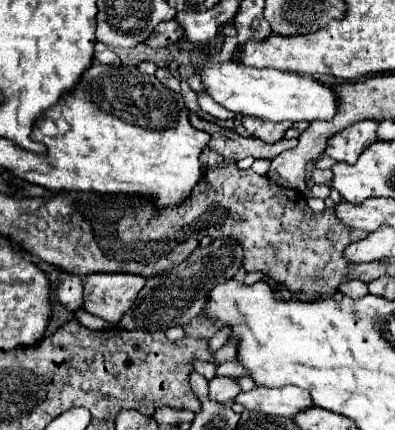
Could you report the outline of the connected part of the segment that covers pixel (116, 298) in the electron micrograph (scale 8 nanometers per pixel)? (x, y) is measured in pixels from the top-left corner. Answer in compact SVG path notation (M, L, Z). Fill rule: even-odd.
M91 274L83 292L85 310L111 324L119 324L143 286L145 278L137 274Z

